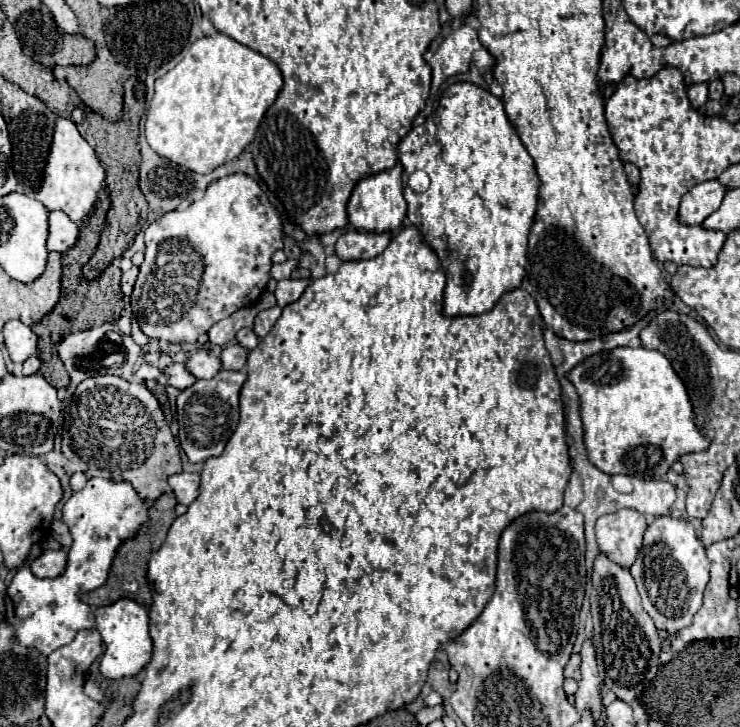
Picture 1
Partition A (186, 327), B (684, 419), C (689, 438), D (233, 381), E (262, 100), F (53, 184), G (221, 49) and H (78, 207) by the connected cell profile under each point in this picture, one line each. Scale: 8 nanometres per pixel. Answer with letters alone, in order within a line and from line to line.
A
B C
D
E G
F H

